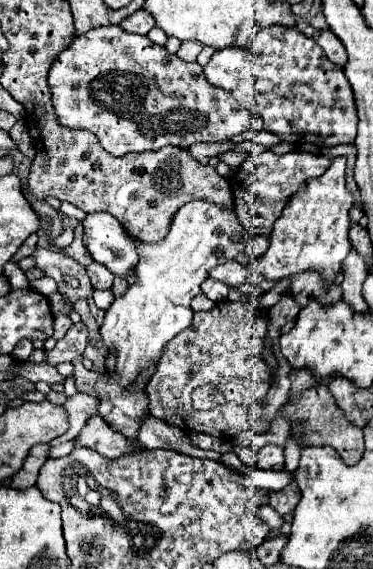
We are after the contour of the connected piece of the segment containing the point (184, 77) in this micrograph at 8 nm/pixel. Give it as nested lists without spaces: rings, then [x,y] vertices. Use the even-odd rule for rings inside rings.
[[[100,26],[100,28],[92,28],[90,32],[76,36],[72,46],[62,52],[56,62],[50,68],[48,74],[48,84],[52,90],[52,104],[54,104],[54,112],[58,116],[60,126],[70,128],[70,130],[88,130],[94,132],[100,138],[100,144],[114,156],[122,156],[128,152],[146,152],[146,150],[158,150],[162,146],[180,146],[180,148],[190,148],[196,142],[224,142],[226,138],[234,136],[234,134],[242,134],[250,128],[250,112],[246,108],[242,108],[232,96],[230,92],[222,90],[222,88],[214,88],[210,82],[206,82],[204,70],[198,62],[184,62],[180,60],[176,54],[170,54],[164,46],[154,44],[148,36],[134,36],[130,32],[122,32],[120,26]]]

